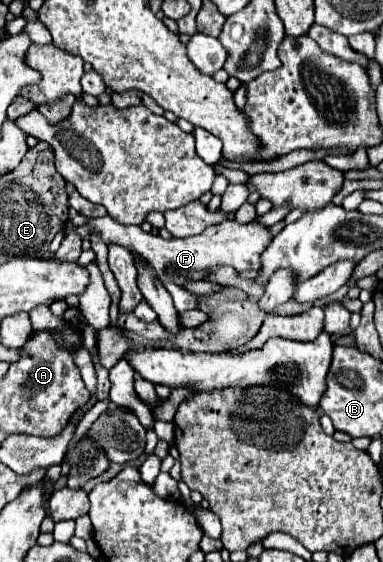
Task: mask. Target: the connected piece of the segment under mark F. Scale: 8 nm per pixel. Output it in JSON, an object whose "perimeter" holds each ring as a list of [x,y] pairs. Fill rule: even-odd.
{"perimeter":[[[110,215],[88,219],[86,225],[72,227],[72,231],[78,233],[82,239],[98,235],[108,245],[114,243],[114,245],[122,245],[130,251],[136,251],[152,265],[152,269],[156,271],[156,277],[162,283],[176,283],[180,287],[186,281],[202,279],[208,271],[212,271],[218,265],[230,265],[236,271],[244,271],[244,269],[258,271],[260,269],[260,253],[272,241],[272,235],[258,221],[252,221],[248,225],[238,225],[236,221],[222,221],[218,225],[212,225],[210,229],[206,229],[200,235],[186,237],[186,239],[170,239],[170,241],[166,241],[154,233],[144,233],[138,225],[118,223]]]}

